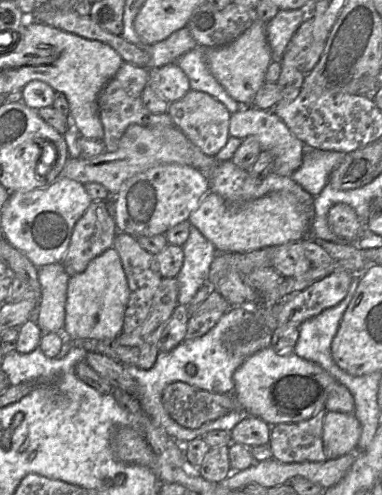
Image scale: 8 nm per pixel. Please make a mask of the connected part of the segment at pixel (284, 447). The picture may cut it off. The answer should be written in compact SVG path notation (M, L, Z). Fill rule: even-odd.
M326 410L309 420L280 424L271 428L273 459L285 463L320 463L329 460L323 445Z

